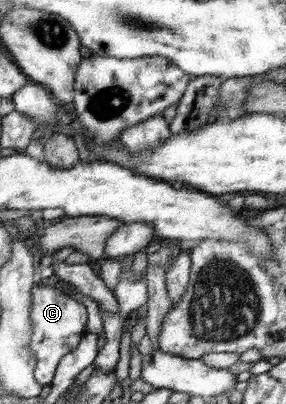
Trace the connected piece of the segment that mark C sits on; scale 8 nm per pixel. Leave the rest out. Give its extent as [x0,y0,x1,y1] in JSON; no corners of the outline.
[29,283,87,387]

